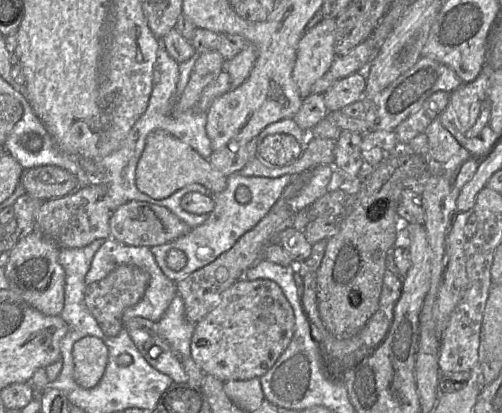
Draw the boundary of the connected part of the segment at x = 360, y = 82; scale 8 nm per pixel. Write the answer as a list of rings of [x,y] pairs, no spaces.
[[[368,67],[339,79],[325,94],[324,99],[328,109],[340,111],[364,97],[368,77]]]

